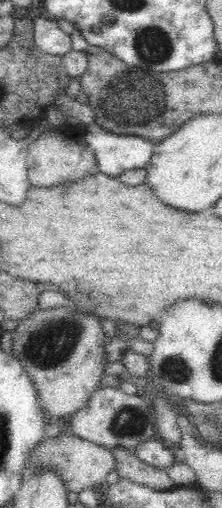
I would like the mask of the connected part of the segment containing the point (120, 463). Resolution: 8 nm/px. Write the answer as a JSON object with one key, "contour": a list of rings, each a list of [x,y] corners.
{"contour":[[[110,448],[110,454],[114,454],[114,464],[120,478],[126,478],[126,480],[132,480],[134,484],[142,484],[162,492],[168,492],[178,486],[164,470],[144,466],[140,460],[136,460],[132,450],[128,448]]]}

